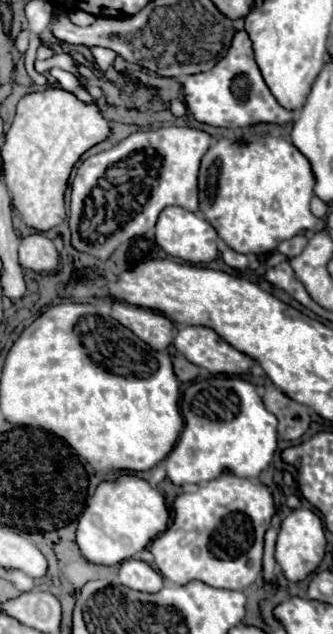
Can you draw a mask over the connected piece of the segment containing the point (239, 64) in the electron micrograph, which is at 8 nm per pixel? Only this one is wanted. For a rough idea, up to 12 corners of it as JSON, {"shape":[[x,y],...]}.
{"shape":[[235,32],[217,66],[183,82],[195,120],[229,130],[287,124]]}

